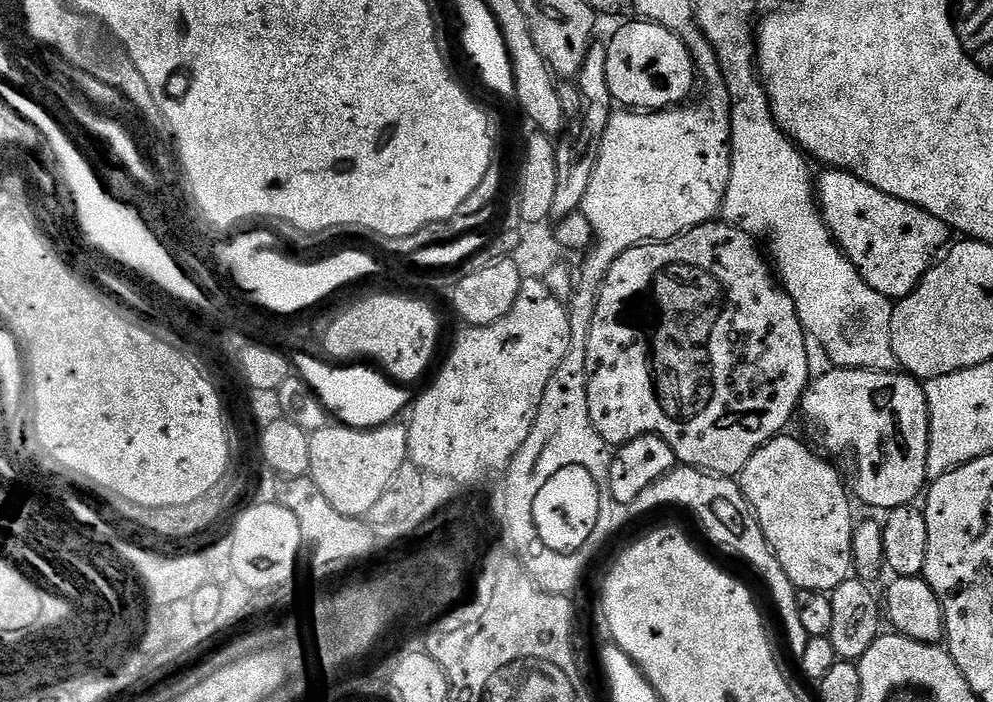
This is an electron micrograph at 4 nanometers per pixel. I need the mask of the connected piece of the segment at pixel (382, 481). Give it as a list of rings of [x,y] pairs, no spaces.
[[[400,422],[377,428],[339,427],[329,426],[311,433],[308,472],[334,510],[364,518],[370,506],[382,498],[386,486],[390,486],[390,478],[394,478],[408,460],[408,429]]]

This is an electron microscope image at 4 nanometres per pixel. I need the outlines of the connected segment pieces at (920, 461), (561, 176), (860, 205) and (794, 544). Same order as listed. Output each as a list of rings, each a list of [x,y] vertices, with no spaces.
[[[835,366],[829,369],[829,372],[822,373],[820,377],[817,375],[809,383],[799,407],[802,416],[804,412],[805,418],[824,435],[823,451],[833,452],[836,456],[842,455],[843,452],[852,452],[853,458],[856,459],[854,496],[866,507],[891,510],[912,504],[915,496],[921,495],[928,480],[926,454],[930,442],[930,414],[924,384],[903,370],[875,372],[865,368]]]
[[[593,43],[592,48],[586,54],[586,62],[582,62],[582,70],[578,77],[580,93],[584,99],[584,111],[578,120],[580,136],[565,135],[563,137],[565,140],[556,144],[558,179],[554,189],[554,203],[550,206],[553,221],[561,220],[580,211],[582,202],[586,198],[586,190],[590,190],[590,178],[594,178],[594,166],[598,166],[602,134],[606,134],[606,126],[614,111],[610,82],[606,82],[607,53],[608,49],[603,43]]]
[[[849,172],[819,173],[818,199],[826,226],[850,262],[854,262],[861,278],[893,302],[909,296],[919,286],[920,279],[949,243],[950,229],[934,214],[902,202],[902,198],[882,194],[882,190],[874,190],[874,186]]]
[[[781,434],[774,437],[770,443],[763,444],[752,455],[750,462],[746,462],[738,477],[738,483],[762,526],[762,534],[766,534],[766,542],[774,550],[778,562],[782,562],[782,570],[786,570],[786,578],[790,578],[790,582],[797,590],[804,591],[805,588],[805,593],[830,594],[854,572],[852,566],[853,501],[850,499],[849,489],[848,492],[844,489],[844,480],[836,473],[835,466],[827,464],[823,460],[825,457],[819,451],[811,452],[802,441],[788,435]]]

